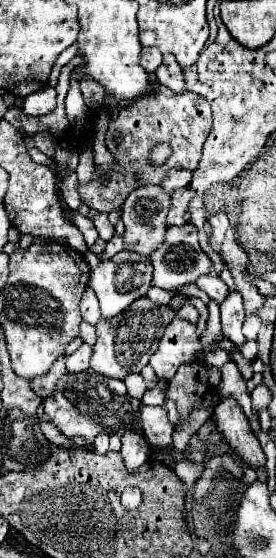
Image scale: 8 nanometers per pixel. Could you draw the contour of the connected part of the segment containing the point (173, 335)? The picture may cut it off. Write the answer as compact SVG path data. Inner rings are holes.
M175 319L159 341L157 351L151 355L149 365L161 379L169 381L183 363L195 361L199 353L201 343L195 333L195 325L185 319Z

